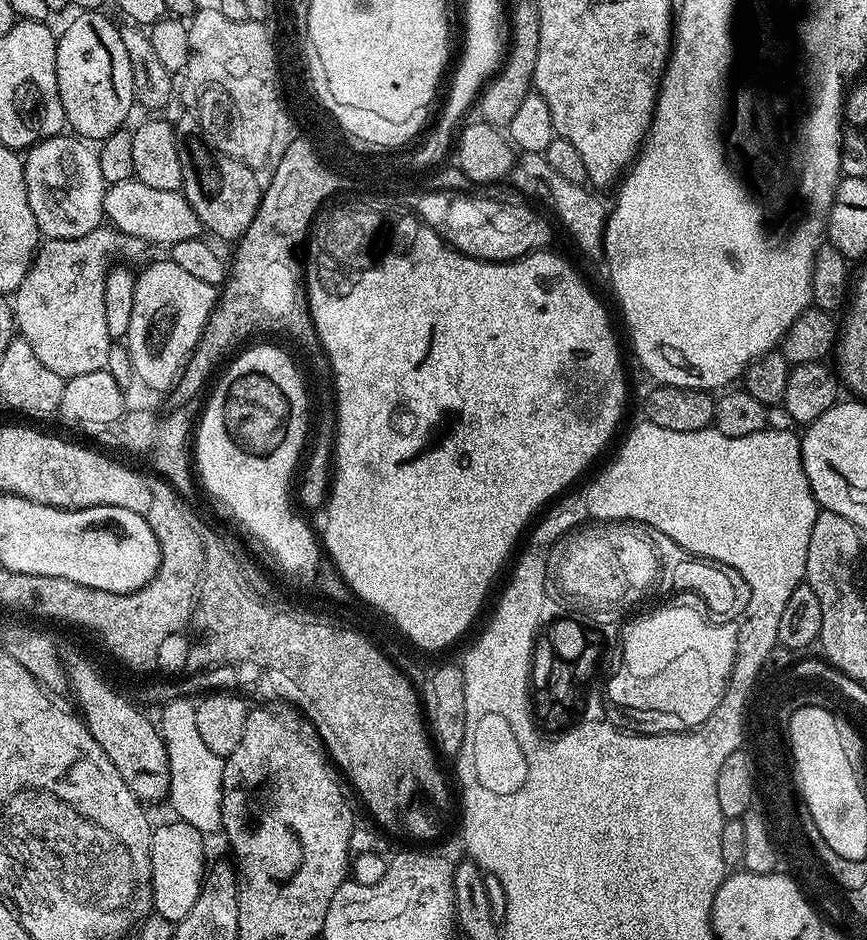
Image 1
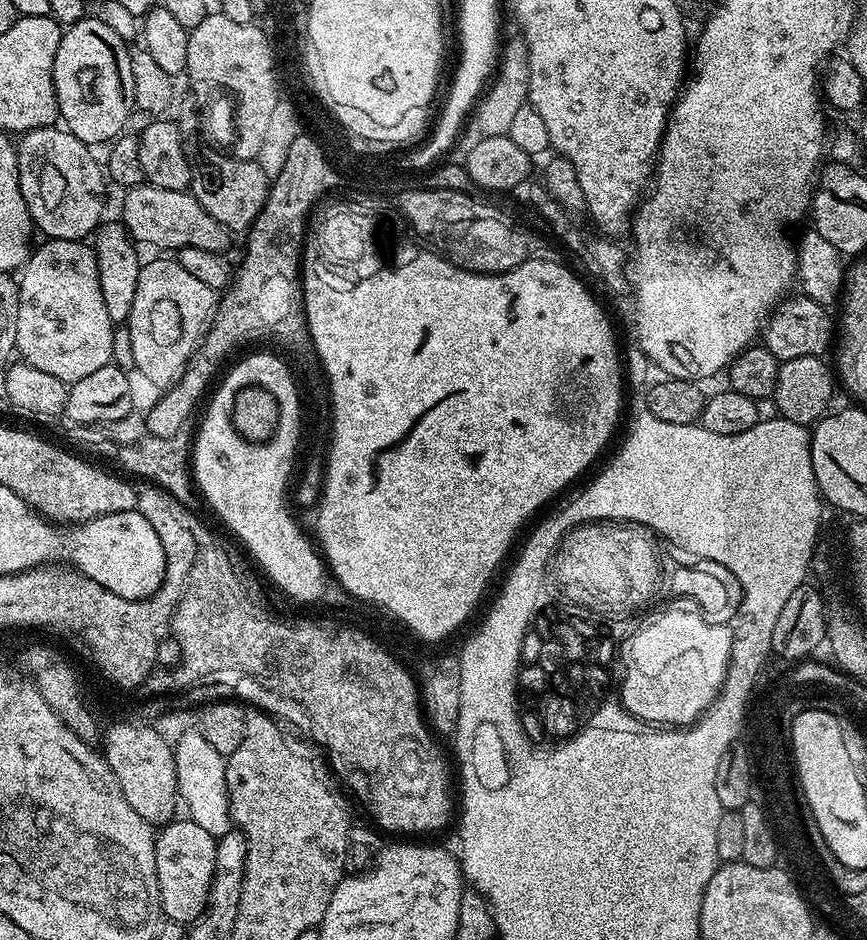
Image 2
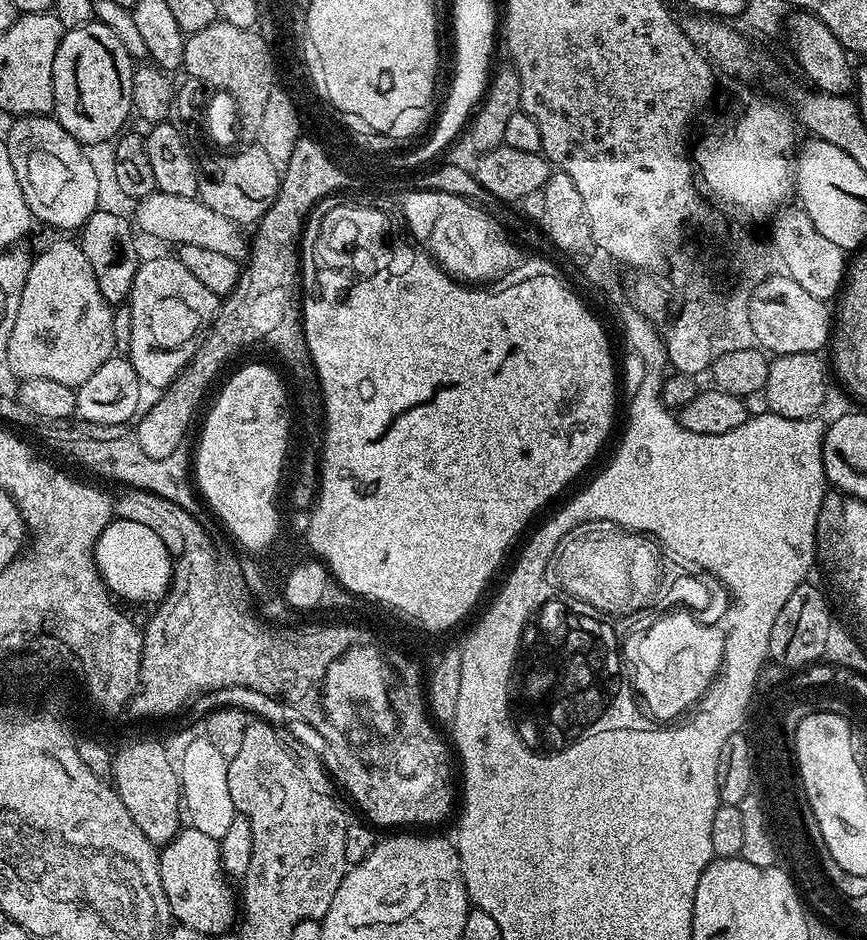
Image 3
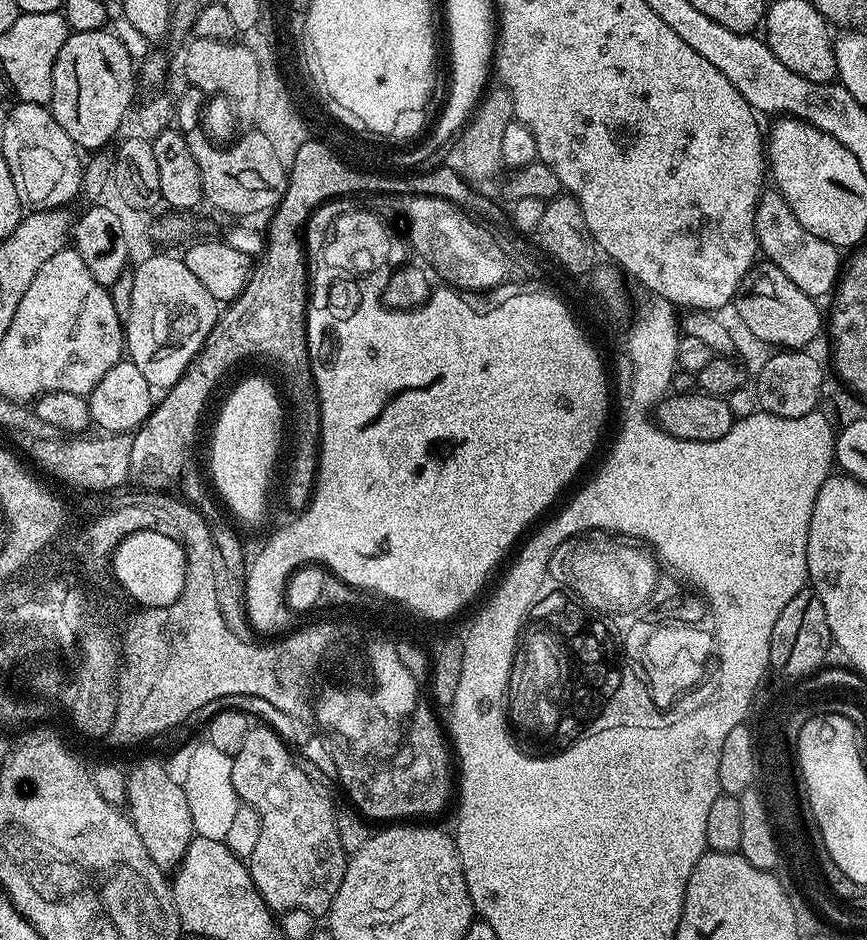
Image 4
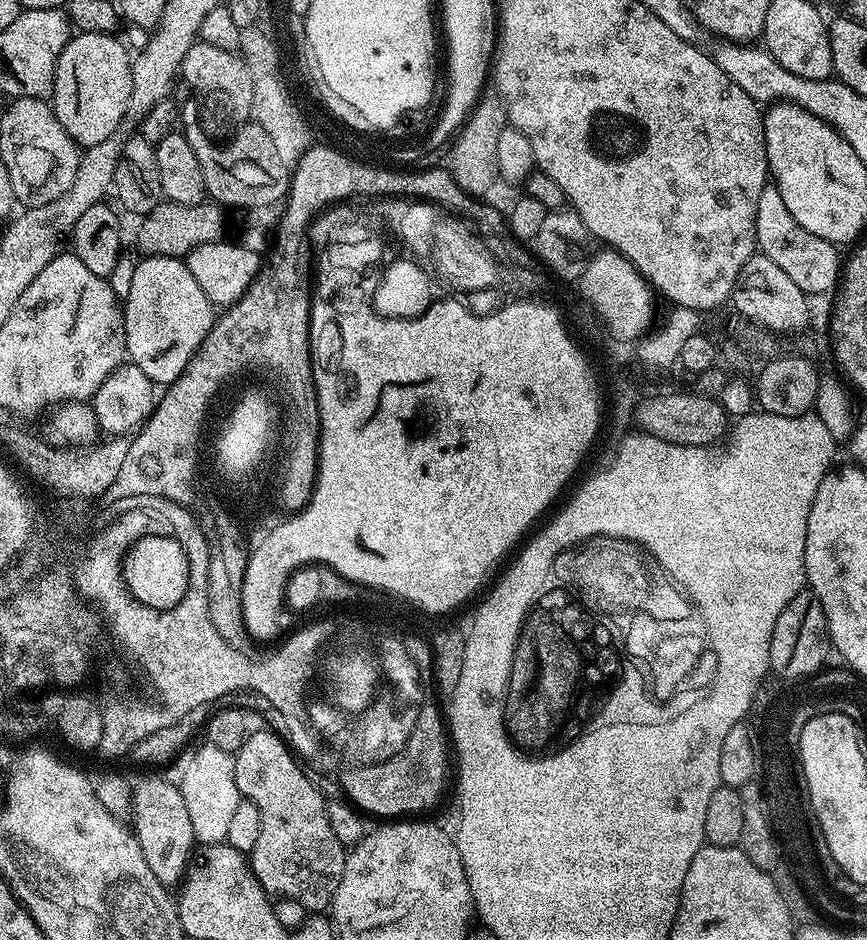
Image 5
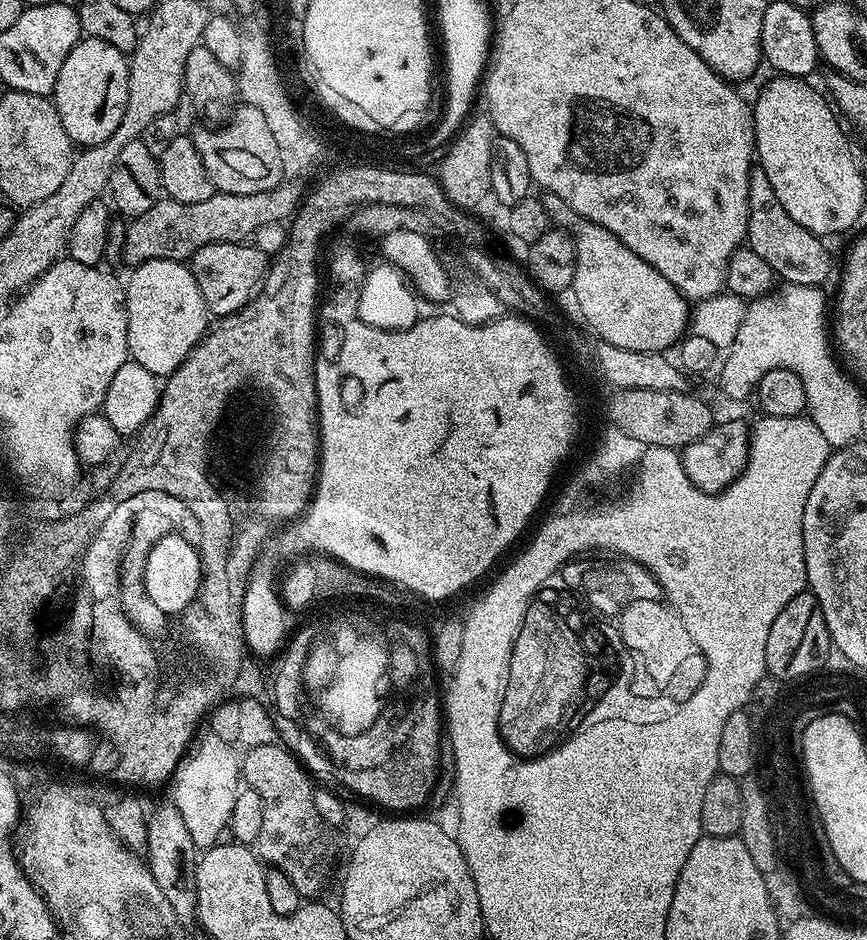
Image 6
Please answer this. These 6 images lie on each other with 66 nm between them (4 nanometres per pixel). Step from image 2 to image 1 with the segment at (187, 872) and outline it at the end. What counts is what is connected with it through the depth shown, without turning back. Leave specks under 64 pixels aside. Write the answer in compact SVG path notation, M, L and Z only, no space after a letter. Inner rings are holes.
M173 819L173 824L157 823L152 830L150 842L150 874L152 875L152 907L155 915L173 922L186 918L194 906L204 885L206 863L204 864L205 837L197 828Z

